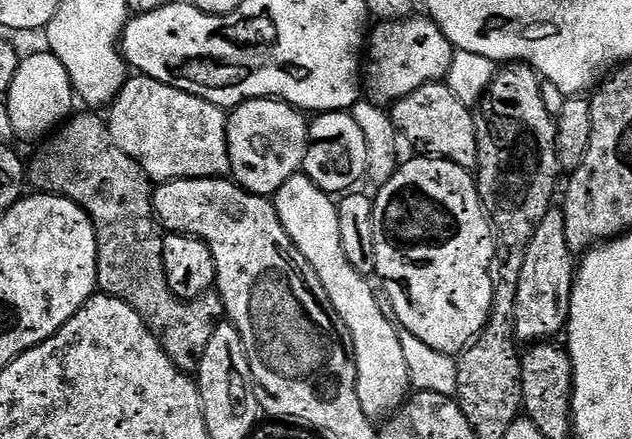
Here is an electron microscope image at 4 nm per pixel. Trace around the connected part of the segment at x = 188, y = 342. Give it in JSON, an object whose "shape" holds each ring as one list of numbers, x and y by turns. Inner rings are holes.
{"shape":[[86,112,90,114,75,113,57,132,51,133,49,137,41,143,42,146,34,154,34,159,28,162,28,182,35,191,43,194,59,194,62,198,72,200,87,216,92,220,94,231,96,232,96,272,98,273,98,290,101,293,112,296,116,300,124,300,124,304,128,304,128,308,132,308,136,312,136,316,140,316,140,320,144,320,144,324,152,332,152,336,156,336,156,340,160,344,160,348,164,348,164,352,168,356,168,360,172,360,172,364,176,364,178,370,184,371,186,374,197,375,198,365,204,356,204,348,208,348,208,340,212,340,212,332,217,323,226,318,226,309,222,303,221,296,218,293,211,293,209,296,193,298,190,302,183,302,177,298,172,292,172,288,168,288,168,280,166,279,166,269,164,268,164,256,162,255,162,240,164,237,163,227,154,216,154,200,152,197,152,179,145,174,140,168,140,164,136,164,136,160,132,160,132,156,128,156,124,152,120,152,120,148,116,148,116,144,110,135,110,127,107,119,102,118,101,113]]}

